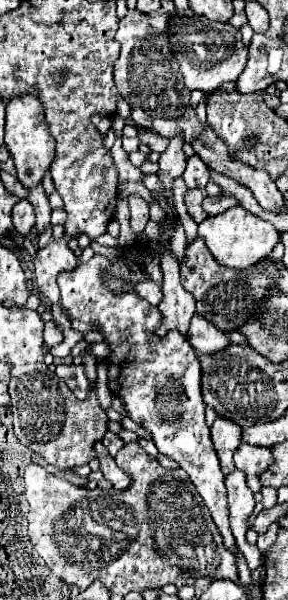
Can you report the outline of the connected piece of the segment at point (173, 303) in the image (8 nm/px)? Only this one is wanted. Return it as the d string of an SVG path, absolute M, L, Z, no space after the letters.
M166 254L160 260L162 260L162 272L164 272L164 284L162 284L164 300L158 306L160 312L164 314L164 326L160 326L160 334L172 328L186 334L190 320L196 314L196 300L180 284L180 270L178 270L176 256Z

